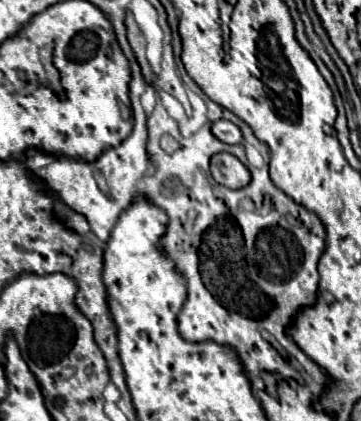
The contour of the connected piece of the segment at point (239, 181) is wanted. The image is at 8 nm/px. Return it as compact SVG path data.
M217 153L211 157L211 175L219 185L225 185L229 189L241 189L245 183L249 183L249 169L229 153Z

